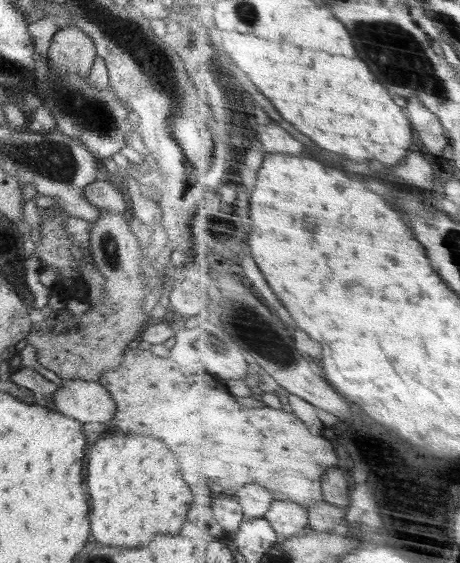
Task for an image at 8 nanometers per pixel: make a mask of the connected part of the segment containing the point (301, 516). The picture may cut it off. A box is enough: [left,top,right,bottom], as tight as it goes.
[265,500,311,542]

